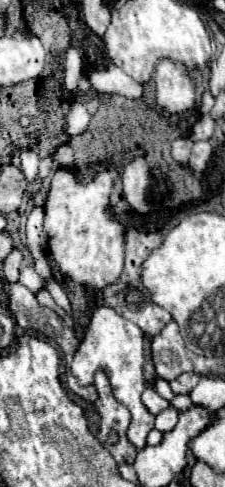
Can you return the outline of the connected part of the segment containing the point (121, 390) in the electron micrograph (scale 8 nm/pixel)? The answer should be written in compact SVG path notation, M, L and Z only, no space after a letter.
M101 306L101 308L97 308L93 312L91 322L89 322L87 332L85 332L85 338L79 344L79 350L77 350L77 354L73 358L73 364L71 364L71 370L77 376L81 386L87 386L87 384L93 382L93 376L95 376L97 368L103 368L107 372L111 388L113 388L113 396L123 406L127 406L129 412L131 412L131 424L129 424L129 430L127 430L127 440L137 450L143 450L147 446L145 438L155 426L155 416L151 416L145 410L145 406L141 404L141 392L145 390L145 380L143 380L143 362L145 362L145 358L143 358L143 338L145 338L145 334L141 332L139 326L135 326L133 322L119 316L113 308Z

